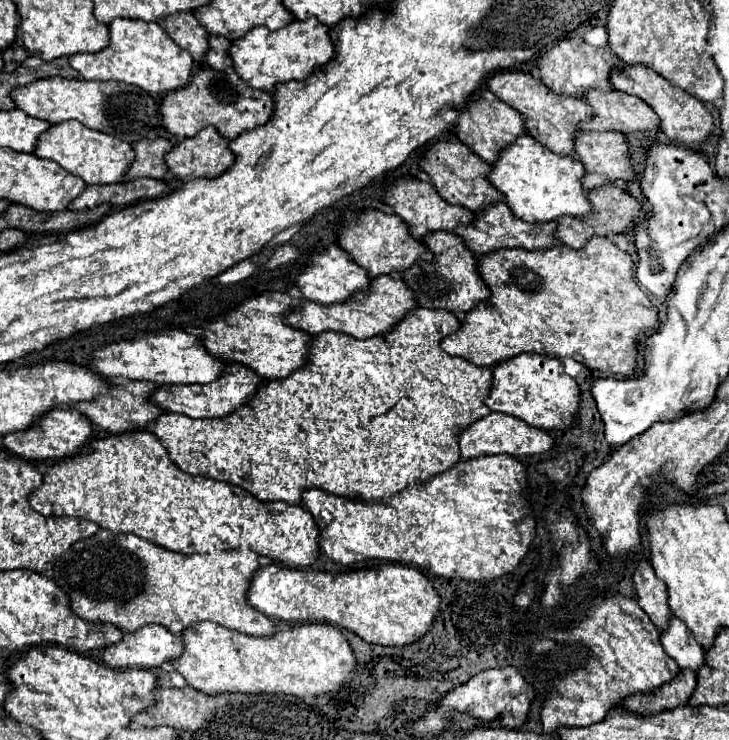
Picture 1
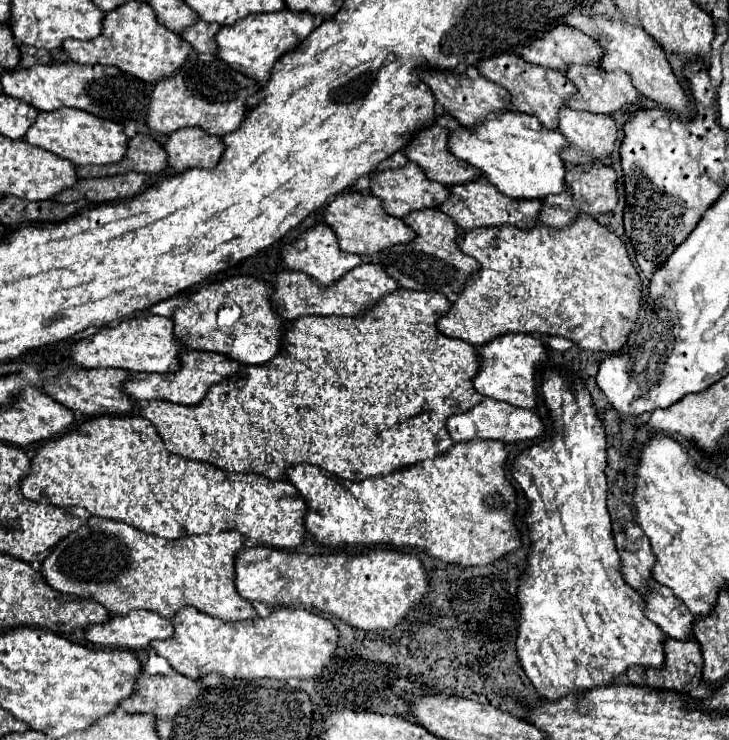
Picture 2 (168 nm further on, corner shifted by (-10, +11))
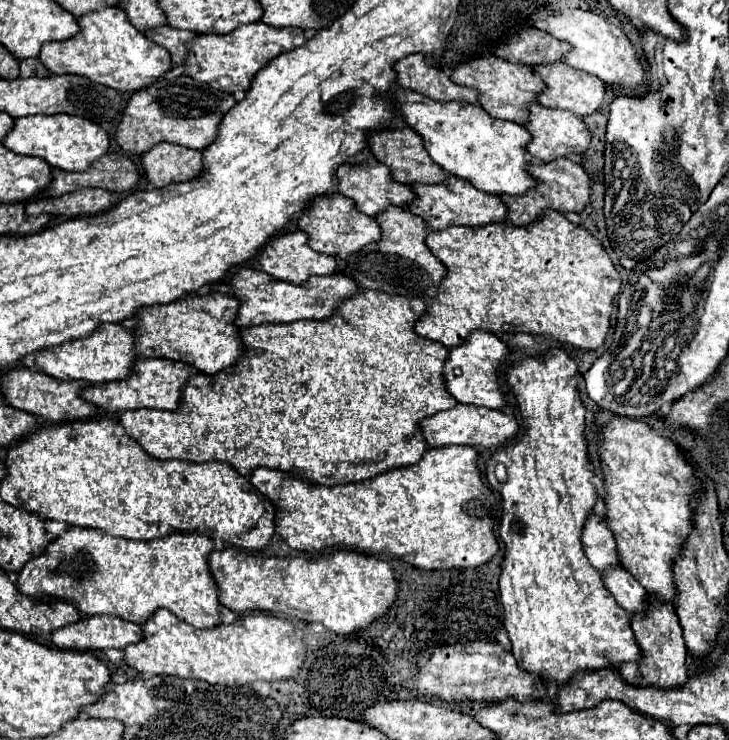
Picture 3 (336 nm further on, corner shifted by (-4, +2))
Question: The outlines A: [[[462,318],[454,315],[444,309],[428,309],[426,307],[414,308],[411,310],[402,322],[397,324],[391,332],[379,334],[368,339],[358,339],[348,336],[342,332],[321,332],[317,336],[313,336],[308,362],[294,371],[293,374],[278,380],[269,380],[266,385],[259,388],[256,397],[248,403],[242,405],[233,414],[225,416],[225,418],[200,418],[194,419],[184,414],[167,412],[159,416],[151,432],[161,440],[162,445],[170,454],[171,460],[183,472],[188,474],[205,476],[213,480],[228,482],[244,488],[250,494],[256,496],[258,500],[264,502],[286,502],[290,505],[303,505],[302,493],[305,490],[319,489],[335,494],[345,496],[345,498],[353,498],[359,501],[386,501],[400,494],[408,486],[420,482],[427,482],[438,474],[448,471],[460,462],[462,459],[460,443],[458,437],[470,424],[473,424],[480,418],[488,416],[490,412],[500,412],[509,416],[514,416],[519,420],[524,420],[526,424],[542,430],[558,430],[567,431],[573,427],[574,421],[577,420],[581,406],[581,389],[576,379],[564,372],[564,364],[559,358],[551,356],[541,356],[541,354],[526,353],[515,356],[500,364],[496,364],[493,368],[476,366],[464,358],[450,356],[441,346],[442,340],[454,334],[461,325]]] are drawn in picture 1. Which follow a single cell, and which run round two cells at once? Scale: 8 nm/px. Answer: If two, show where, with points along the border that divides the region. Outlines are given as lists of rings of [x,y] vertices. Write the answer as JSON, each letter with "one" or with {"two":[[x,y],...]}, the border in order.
{"A":{"two":[[491,368],[491,387],[483,399],[483,403],[490,411]]}}

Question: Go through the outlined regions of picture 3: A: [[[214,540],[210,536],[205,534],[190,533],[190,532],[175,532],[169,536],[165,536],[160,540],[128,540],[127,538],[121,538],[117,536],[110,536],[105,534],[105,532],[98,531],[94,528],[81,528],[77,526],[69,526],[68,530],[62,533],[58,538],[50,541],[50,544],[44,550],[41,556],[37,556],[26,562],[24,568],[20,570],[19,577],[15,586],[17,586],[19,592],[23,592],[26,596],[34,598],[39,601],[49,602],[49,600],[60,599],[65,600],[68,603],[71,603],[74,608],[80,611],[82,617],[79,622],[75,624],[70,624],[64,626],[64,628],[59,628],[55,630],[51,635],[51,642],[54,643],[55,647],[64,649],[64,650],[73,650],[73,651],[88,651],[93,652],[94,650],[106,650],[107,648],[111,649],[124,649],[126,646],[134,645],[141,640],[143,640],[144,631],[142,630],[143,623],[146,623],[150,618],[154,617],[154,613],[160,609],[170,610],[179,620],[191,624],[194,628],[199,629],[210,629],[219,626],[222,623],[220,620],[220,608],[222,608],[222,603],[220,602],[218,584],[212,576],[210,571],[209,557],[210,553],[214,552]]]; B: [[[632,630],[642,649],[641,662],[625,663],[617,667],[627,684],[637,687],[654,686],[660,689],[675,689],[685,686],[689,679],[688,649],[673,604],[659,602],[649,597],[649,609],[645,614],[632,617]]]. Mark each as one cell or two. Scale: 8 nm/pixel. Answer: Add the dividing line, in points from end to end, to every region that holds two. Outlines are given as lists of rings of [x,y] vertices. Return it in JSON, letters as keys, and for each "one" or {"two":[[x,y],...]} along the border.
{"A":{"two":[[82,616],[111,614],[141,625]]},"B":"one"}

